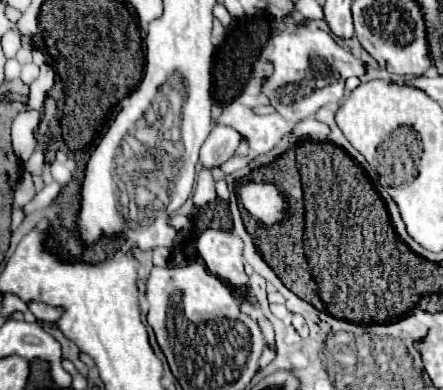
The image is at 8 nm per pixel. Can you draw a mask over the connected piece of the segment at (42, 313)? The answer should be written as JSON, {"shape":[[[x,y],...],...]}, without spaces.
{"shape":[[[28,303],[28,309],[36,315],[38,321],[42,323],[52,323],[52,321],[58,321],[60,315],[62,315],[62,309],[54,309],[54,307],[48,307],[48,305],[42,305],[42,303]]]}

